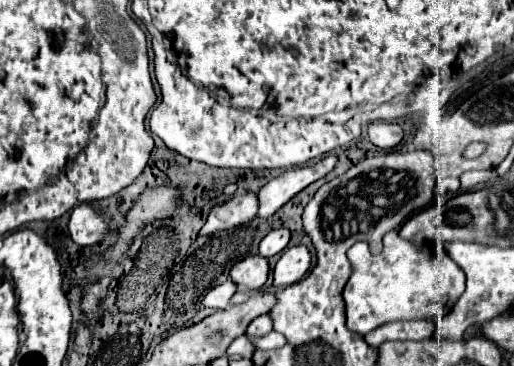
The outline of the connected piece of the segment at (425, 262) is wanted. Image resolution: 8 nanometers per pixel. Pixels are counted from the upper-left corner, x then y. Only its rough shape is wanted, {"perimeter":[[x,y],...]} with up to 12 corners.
{"perimeter":[[397,230],[347,252],[347,328],[447,316],[463,270]]}

